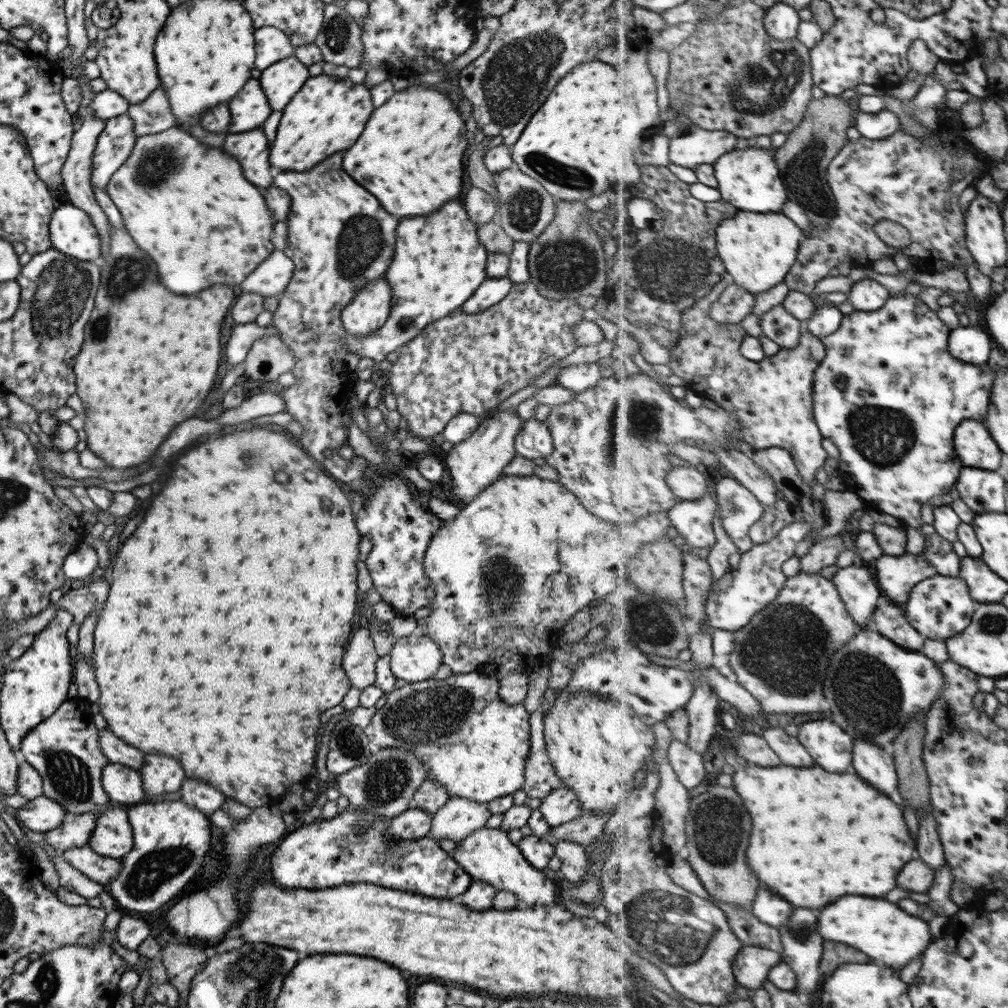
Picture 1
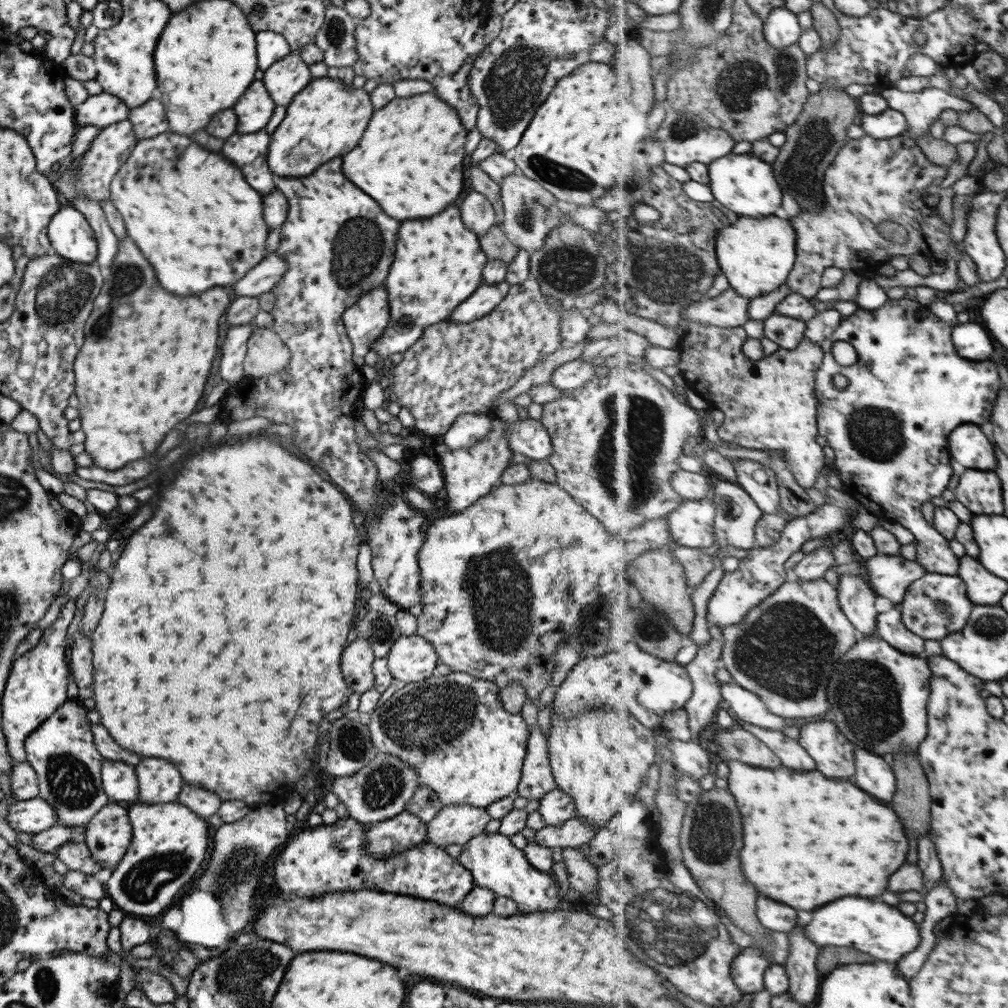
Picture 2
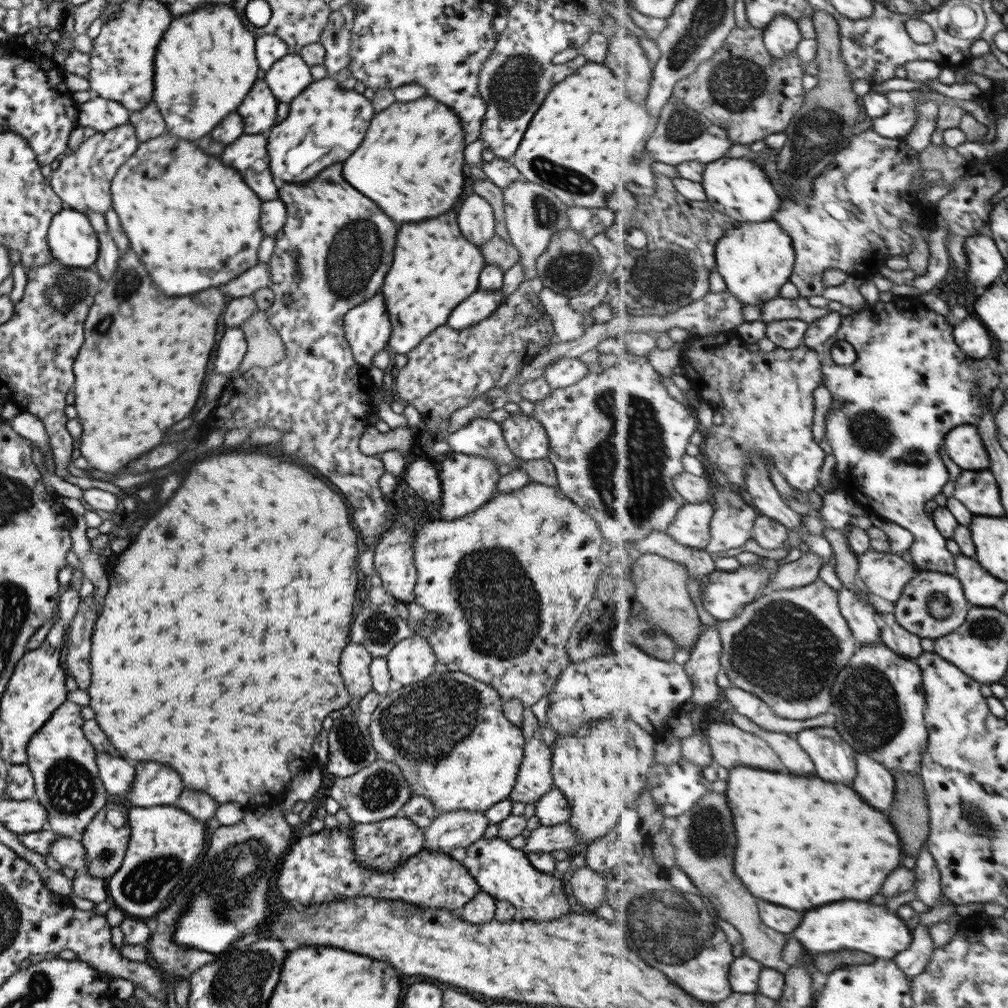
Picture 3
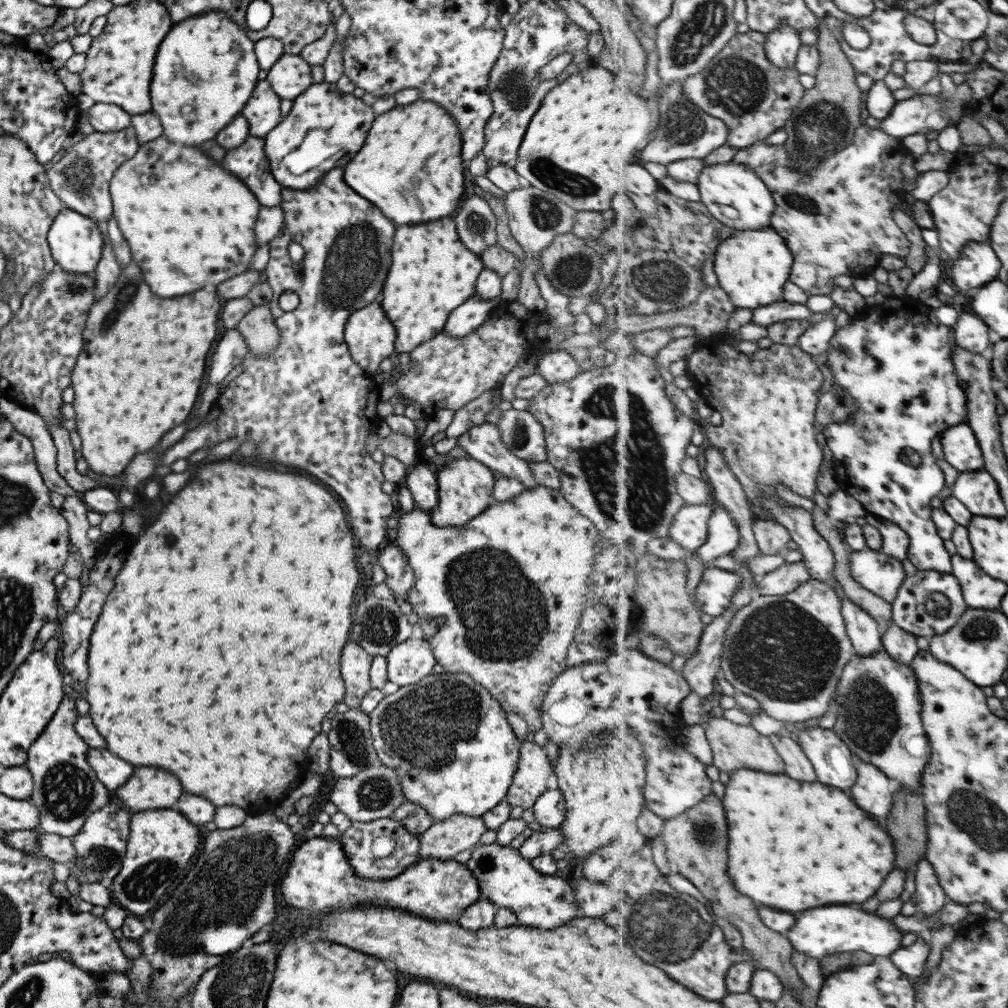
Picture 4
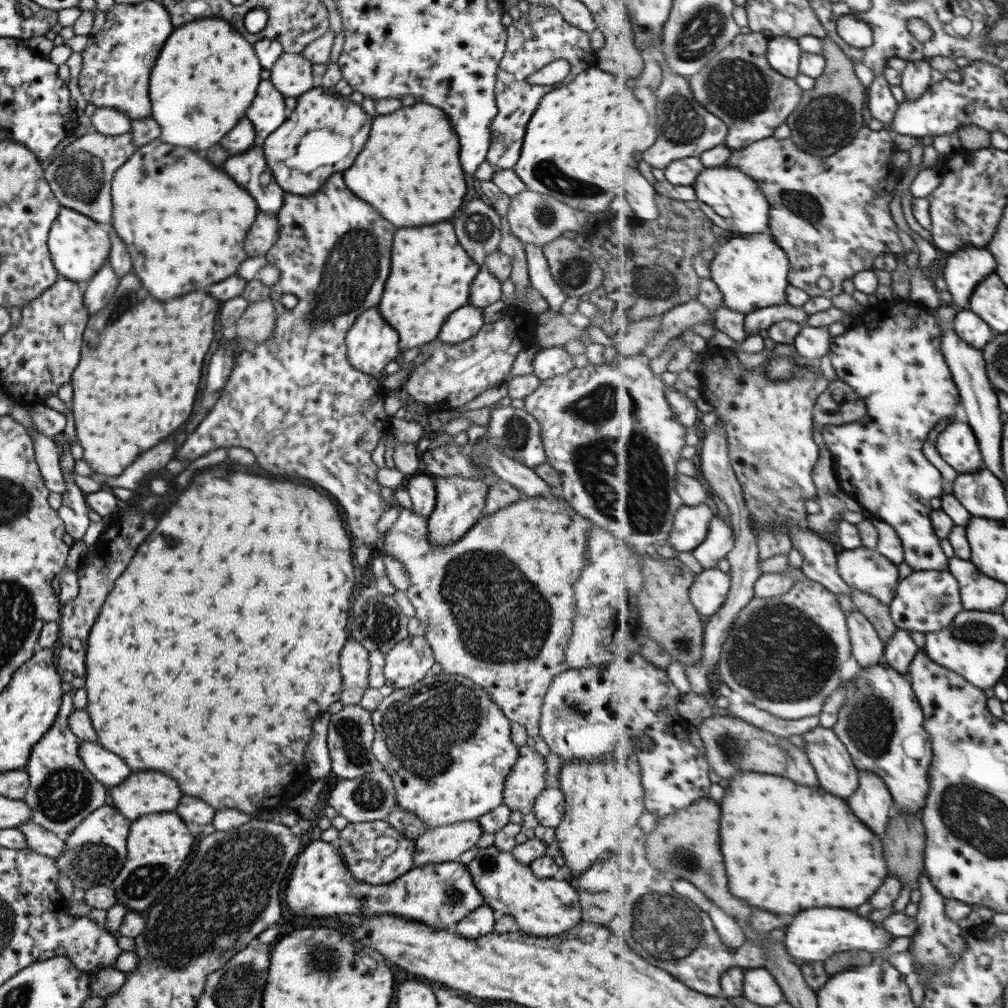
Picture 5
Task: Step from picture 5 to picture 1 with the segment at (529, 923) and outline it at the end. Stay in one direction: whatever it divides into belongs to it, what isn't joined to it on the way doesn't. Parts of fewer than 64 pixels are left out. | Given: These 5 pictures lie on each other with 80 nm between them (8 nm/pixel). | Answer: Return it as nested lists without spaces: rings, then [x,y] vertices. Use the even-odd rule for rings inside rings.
[[[481,827],[464,839],[458,840],[450,852],[451,858],[470,876],[473,881],[486,882],[497,891],[512,892],[519,902],[519,908],[535,905],[551,905],[555,886],[550,877],[533,868],[521,854],[516,844],[511,843],[507,832],[499,828]]]

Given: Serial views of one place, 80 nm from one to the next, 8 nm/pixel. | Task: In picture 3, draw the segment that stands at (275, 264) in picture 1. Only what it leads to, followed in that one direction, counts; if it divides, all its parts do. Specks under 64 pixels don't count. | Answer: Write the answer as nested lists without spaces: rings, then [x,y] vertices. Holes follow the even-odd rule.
[[[256,263],[255,266],[248,268],[221,288],[224,295],[230,298],[249,297],[255,290],[268,286],[270,272],[267,263]]]

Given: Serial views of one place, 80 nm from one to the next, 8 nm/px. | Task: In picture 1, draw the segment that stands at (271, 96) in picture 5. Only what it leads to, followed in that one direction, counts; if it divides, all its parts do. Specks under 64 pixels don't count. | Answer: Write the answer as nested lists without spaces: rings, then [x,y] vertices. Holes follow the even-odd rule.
[[[249,77],[243,88],[227,104],[231,120],[226,126],[226,133],[240,133],[261,127],[271,114],[270,106],[261,90],[258,79]]]

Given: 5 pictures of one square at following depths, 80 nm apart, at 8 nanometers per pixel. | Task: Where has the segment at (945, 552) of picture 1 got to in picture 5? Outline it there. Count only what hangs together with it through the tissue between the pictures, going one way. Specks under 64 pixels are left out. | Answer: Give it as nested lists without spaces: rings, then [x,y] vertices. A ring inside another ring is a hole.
[[[908,301],[891,310],[884,326],[871,328],[859,323],[845,334],[832,338],[829,352],[832,366],[838,378],[852,387],[865,402],[866,415],[842,425],[825,425],[821,430],[825,444],[836,456],[840,488],[857,499],[866,513],[879,516],[897,529],[903,539],[906,563],[915,571],[947,571],[950,565],[950,558],[941,548],[942,538],[936,533],[932,521],[934,509],[930,500],[944,495],[944,480],[941,472],[923,454],[923,444],[929,438],[929,432],[945,418],[956,422],[957,404],[961,404],[960,390],[941,346],[943,330],[937,322],[935,312],[928,312],[919,304]]]

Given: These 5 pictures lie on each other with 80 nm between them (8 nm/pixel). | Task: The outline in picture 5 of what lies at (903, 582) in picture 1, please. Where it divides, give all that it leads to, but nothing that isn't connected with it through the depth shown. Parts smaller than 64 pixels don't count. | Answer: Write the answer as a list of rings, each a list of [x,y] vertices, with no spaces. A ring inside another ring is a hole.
[[[860,546],[855,549],[843,549],[838,553],[838,571],[849,586],[868,592],[878,604],[890,605],[899,586],[899,566],[876,549]]]

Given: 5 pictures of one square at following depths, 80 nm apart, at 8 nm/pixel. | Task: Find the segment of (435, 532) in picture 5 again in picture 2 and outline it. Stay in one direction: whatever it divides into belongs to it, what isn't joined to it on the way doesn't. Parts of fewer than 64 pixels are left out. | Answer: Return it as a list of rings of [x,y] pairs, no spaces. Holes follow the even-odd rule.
[[[492,417],[491,424],[491,430],[486,437],[478,440],[473,446],[439,454],[440,471],[444,477],[444,496],[447,500],[446,509],[449,514],[464,511],[500,483],[501,473],[512,454],[505,432],[508,423]]]

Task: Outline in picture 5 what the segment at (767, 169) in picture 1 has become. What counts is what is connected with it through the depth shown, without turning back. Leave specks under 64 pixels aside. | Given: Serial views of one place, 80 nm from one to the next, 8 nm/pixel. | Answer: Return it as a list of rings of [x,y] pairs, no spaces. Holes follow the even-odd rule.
[[[737,167],[705,169],[695,182],[696,201],[703,212],[707,214],[716,226],[723,228],[731,237],[743,237],[753,234],[771,234],[770,216],[771,204],[759,184],[749,173]]]

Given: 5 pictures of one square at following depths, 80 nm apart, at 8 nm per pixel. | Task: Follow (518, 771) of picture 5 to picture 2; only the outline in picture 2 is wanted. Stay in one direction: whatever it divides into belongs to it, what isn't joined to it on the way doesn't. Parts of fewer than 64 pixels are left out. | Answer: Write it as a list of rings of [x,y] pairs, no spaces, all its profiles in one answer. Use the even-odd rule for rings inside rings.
[[[533,726],[526,741],[520,779],[513,796],[525,798],[527,801],[539,801],[546,792],[555,788],[548,763],[546,738],[537,726]]]

